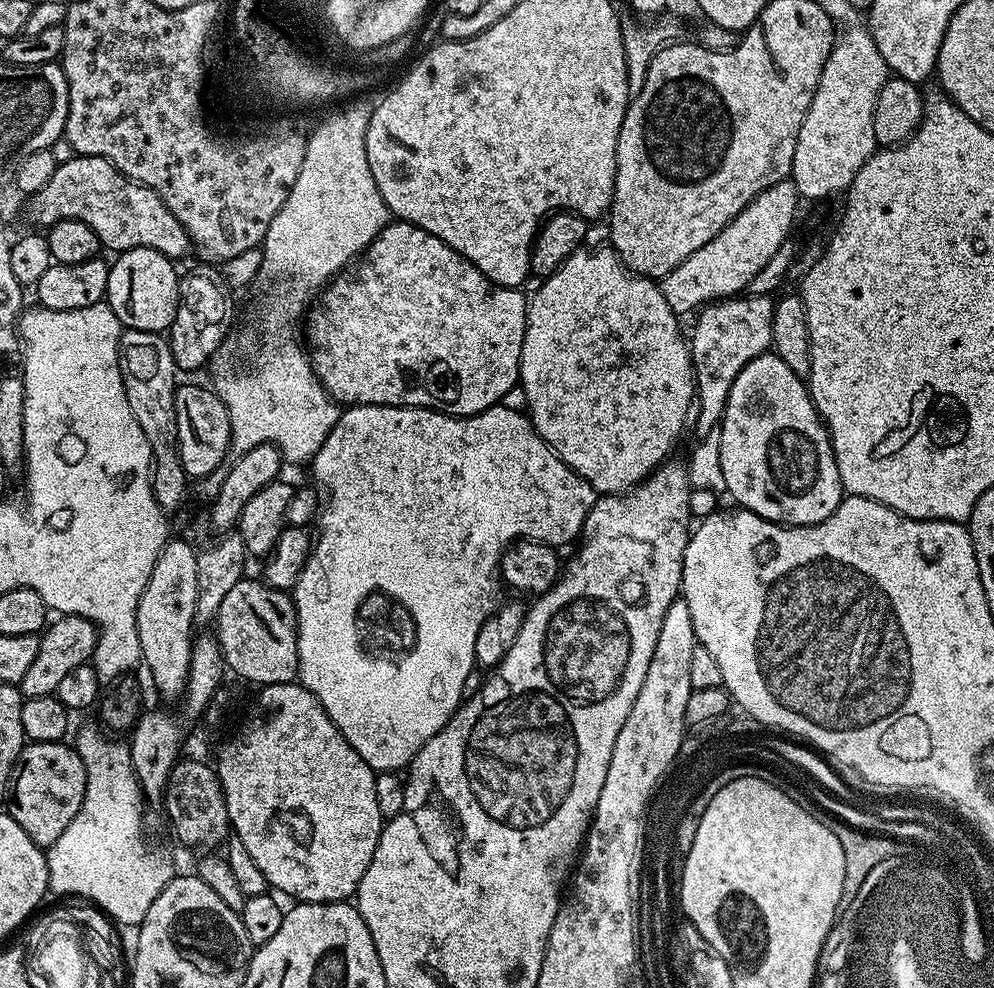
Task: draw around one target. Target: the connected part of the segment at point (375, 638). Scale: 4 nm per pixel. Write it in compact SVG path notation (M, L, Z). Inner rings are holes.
M376 584L376 588L368 588L368 592L356 600L356 608L352 612L352 628L356 628L356 644L360 644L360 652L375 660L389 660L393 666L418 656L421 622L416 620L416 612L408 608L408 600L400 600L396 592L380 588L380 584Z

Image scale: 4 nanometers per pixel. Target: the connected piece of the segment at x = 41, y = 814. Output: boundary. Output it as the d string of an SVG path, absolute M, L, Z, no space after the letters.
M28 742L21 748L18 758L12 767L8 779L6 811L8 815L34 838L40 848L48 849L62 835L62 830L74 822L74 814L82 806L84 783L86 782L86 766L82 766L82 758L75 747L67 743Z

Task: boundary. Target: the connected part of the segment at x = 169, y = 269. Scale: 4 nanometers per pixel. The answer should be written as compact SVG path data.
M132 248L128 252L119 253L111 261L108 269L108 295L106 303L112 307L114 314L125 329L146 330L147 332L167 333L174 322L174 314L180 301L180 276L176 272L177 265L158 250L149 248Z

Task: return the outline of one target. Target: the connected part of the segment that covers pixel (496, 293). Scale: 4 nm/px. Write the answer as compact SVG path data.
M397 219L395 222L389 222L376 235L376 240L370 242L368 247L364 249L362 255L351 266L344 269L343 272L332 277L330 283L319 293L318 299L307 309L306 324L308 320L308 344L310 349L310 359L312 361L312 369L316 372L317 378L322 382L322 386L331 394L336 403L341 406L351 406L353 404L381 404L385 408L432 408L436 412L445 412L447 416L477 416L480 412L485 412L494 404L499 404L505 398L504 395L513 387L517 387L520 378L520 355L522 354L522 338L526 330L526 318L528 317L528 300L523 296L520 288L503 288L500 284L493 284L487 280L482 274L482 270L478 270L463 256L458 254L450 246L446 246L446 242L442 242L442 238L434 238L434 234L430 234L426 230L416 228L409 224L408 221Z

